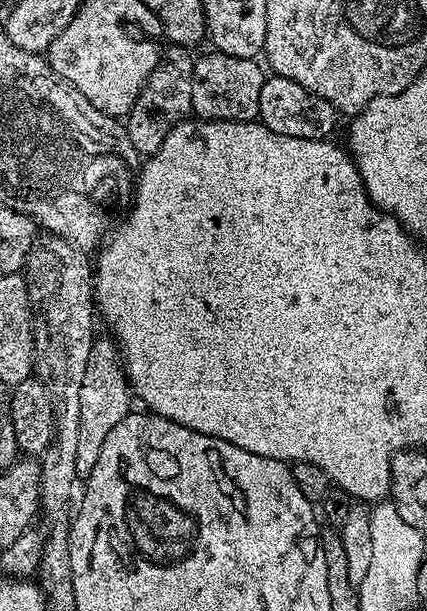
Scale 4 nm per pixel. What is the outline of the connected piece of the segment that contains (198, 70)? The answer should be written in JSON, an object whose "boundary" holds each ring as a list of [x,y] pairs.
{"boundary":[[[209,50],[206,56],[197,56],[193,61],[191,78],[192,115],[198,120],[235,120],[253,122],[259,117],[259,90],[263,90],[266,73],[261,73],[258,61],[239,58]]]}

